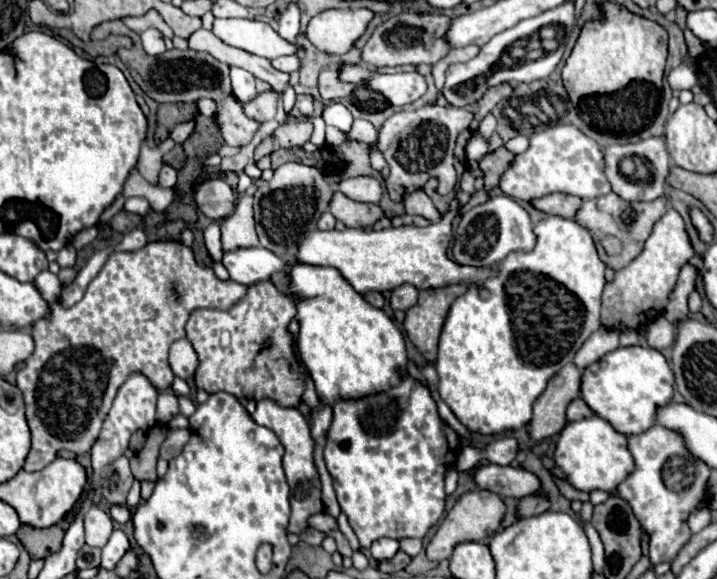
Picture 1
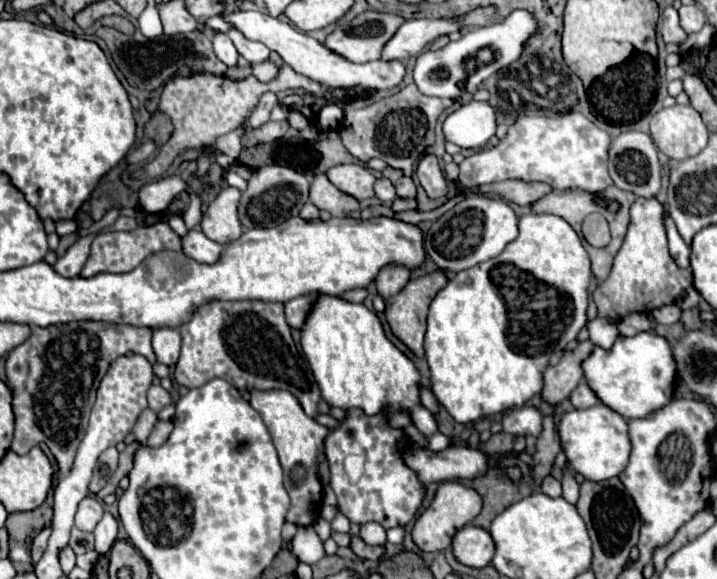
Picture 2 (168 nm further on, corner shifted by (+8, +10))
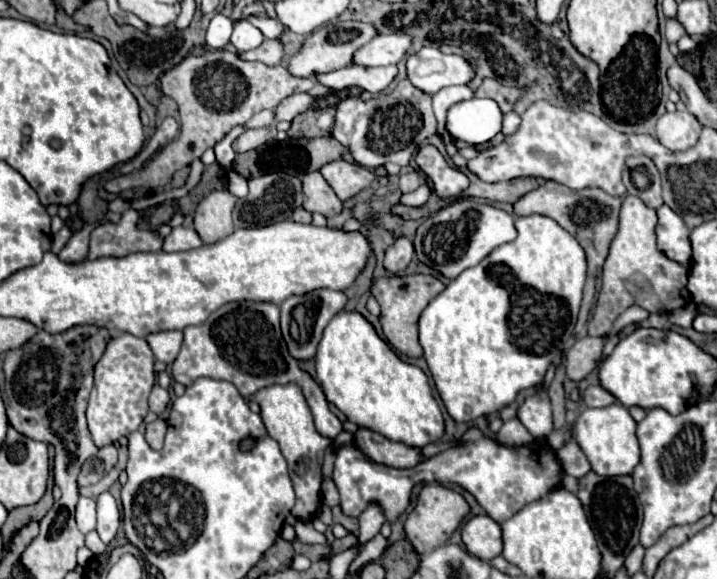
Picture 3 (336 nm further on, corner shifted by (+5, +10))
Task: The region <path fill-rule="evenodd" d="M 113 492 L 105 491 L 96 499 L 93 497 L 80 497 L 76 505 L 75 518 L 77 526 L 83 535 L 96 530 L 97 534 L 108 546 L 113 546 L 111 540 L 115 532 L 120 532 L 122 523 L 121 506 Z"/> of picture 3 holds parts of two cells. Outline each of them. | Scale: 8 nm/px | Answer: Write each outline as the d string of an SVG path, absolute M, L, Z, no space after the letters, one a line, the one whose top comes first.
M105 491L96 498L96 532L108 546L113 546L111 540L115 538L115 532L120 532L122 523L121 506L117 496L111 496L113 492Z
M85 495L80 497L76 505L75 518L83 535L96 530L96 499Z

